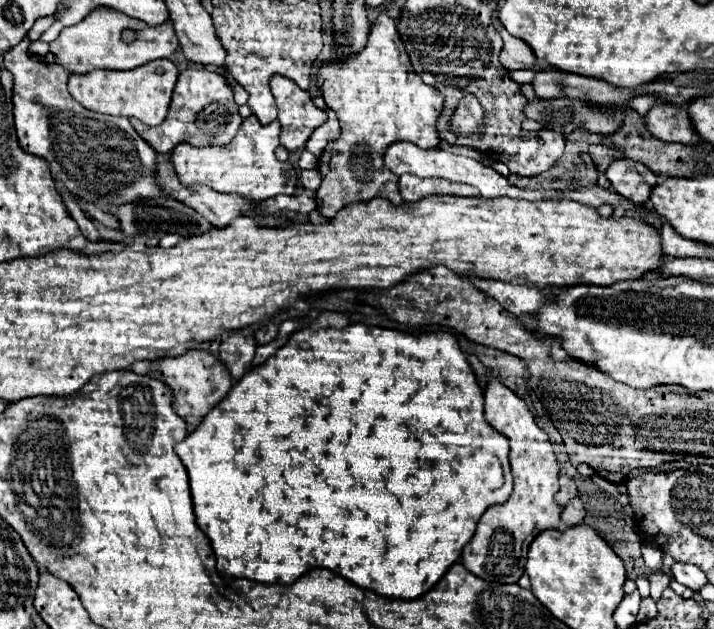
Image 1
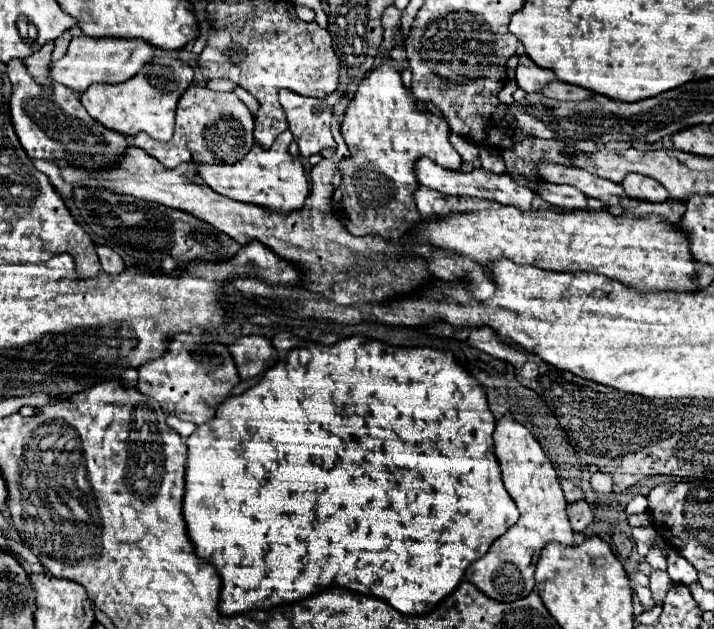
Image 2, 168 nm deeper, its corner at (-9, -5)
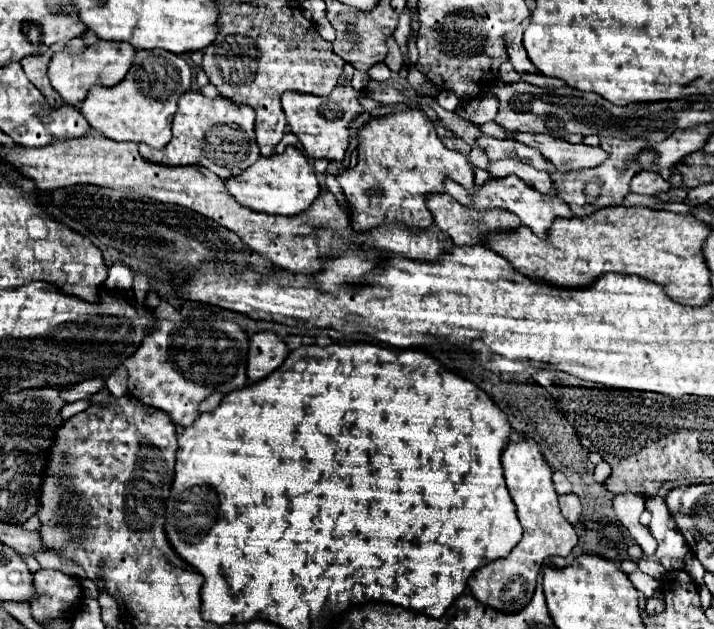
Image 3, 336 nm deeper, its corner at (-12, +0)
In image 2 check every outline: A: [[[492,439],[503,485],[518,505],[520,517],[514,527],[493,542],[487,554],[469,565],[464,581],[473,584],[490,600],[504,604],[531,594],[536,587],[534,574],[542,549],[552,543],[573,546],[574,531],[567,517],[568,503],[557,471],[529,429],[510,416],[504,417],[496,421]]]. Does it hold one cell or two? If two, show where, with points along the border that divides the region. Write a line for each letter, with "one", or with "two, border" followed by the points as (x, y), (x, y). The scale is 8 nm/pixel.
A: one

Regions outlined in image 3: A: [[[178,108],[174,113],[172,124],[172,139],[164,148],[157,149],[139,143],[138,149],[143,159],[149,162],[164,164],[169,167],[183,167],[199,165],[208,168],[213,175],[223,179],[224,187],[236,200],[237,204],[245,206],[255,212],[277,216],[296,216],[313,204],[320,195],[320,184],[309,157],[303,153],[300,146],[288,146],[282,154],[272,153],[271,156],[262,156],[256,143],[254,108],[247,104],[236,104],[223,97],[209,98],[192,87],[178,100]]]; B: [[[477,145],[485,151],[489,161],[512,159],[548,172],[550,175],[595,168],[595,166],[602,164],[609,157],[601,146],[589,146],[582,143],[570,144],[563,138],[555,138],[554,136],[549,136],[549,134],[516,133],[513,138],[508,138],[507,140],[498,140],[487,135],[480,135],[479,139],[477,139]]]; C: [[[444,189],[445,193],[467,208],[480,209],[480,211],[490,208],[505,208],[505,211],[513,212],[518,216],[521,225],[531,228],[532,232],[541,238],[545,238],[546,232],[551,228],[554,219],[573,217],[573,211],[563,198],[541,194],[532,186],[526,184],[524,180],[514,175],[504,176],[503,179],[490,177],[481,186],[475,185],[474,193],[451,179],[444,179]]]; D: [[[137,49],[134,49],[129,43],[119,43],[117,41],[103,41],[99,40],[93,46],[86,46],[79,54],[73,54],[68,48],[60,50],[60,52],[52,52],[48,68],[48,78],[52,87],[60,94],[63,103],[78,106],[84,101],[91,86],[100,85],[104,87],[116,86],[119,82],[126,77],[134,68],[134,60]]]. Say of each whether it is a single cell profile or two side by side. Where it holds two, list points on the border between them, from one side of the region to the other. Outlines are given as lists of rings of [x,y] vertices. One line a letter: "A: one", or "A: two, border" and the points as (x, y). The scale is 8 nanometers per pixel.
A: two, border (261, 155), (238, 174), (223, 179)
B: two, border (512, 138), (534, 147), (559, 172)
C: one
D: one

